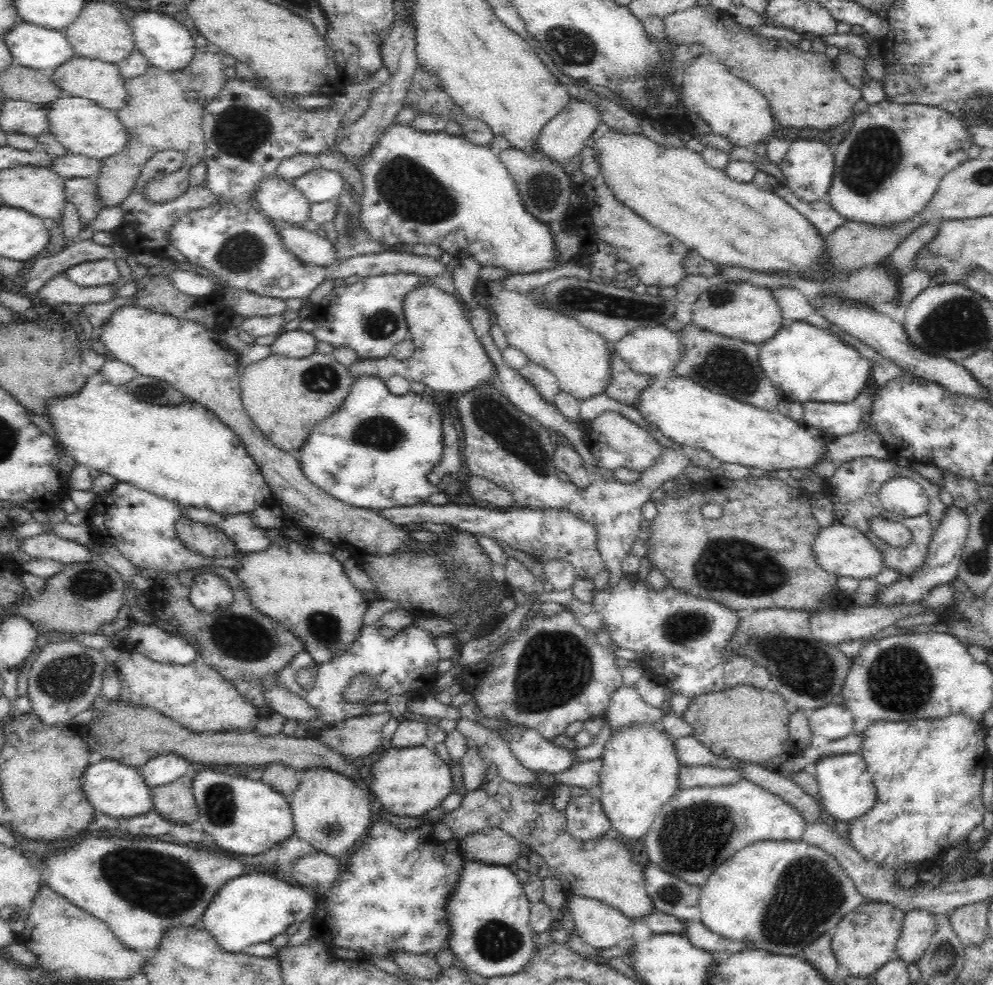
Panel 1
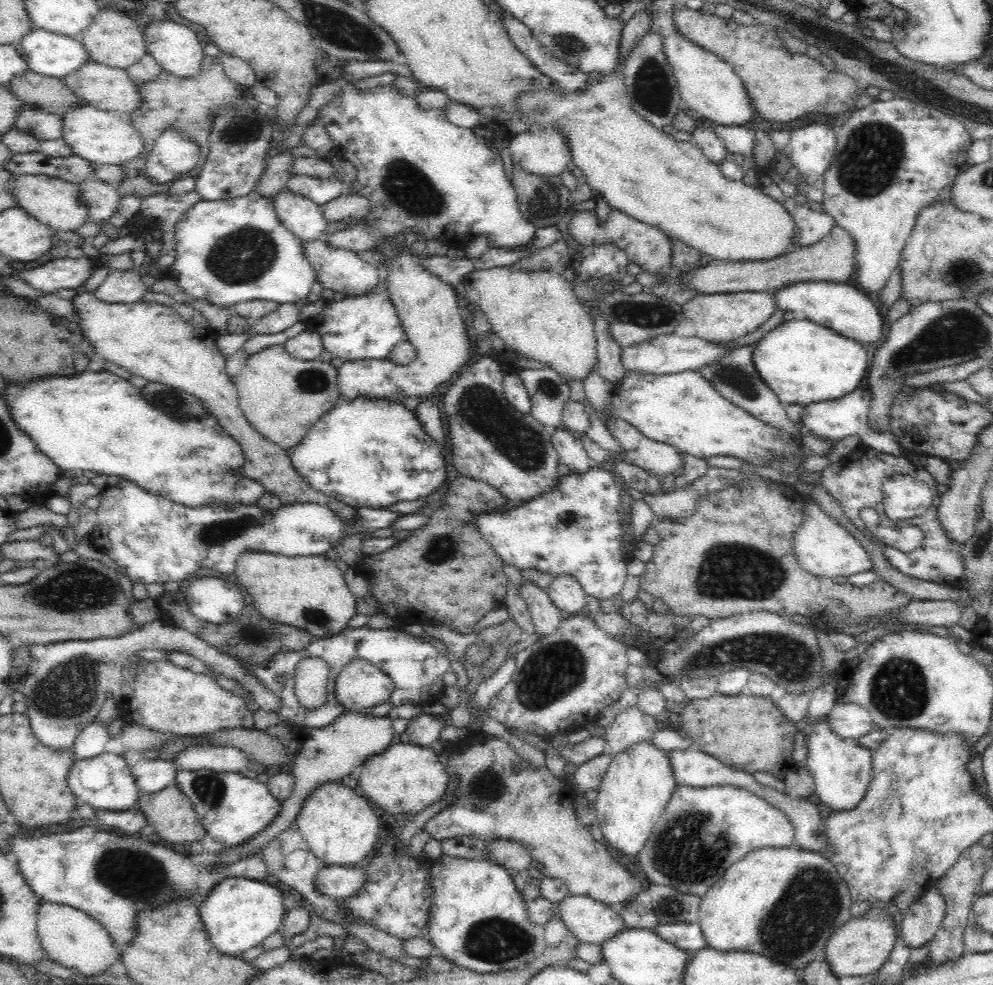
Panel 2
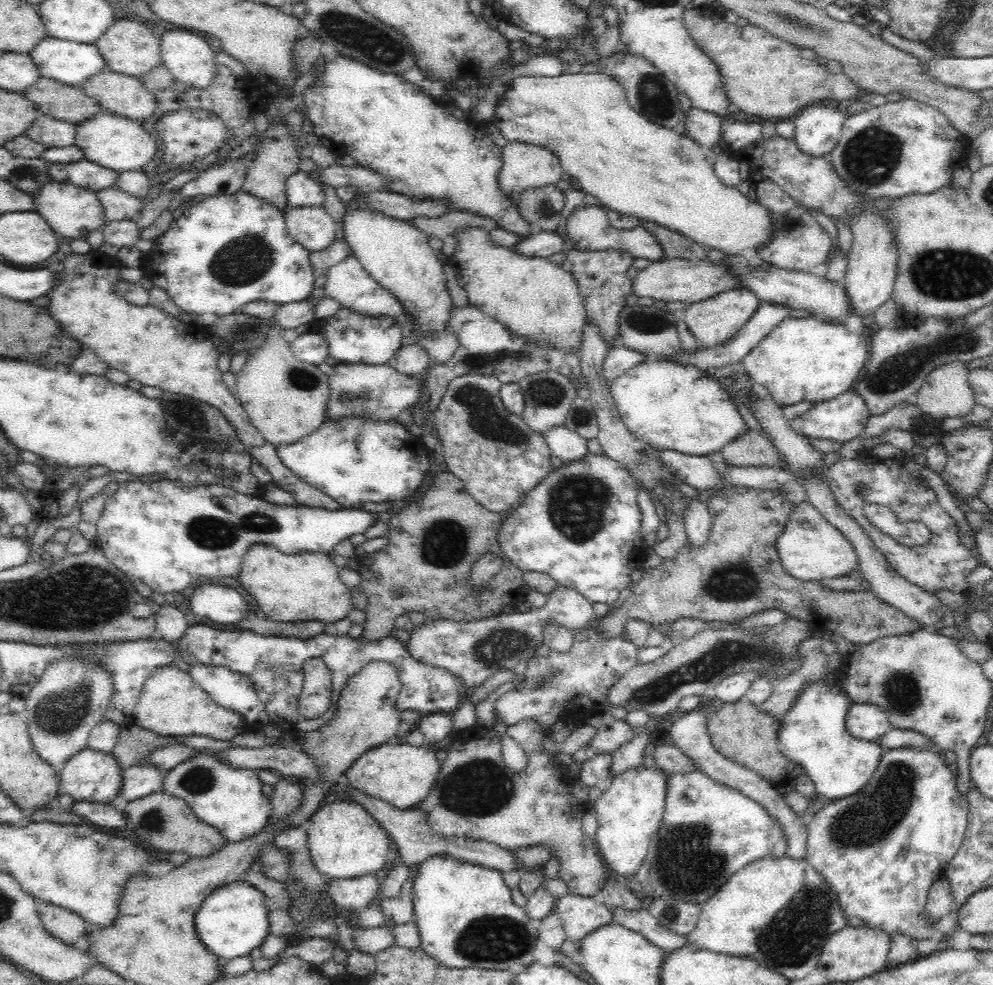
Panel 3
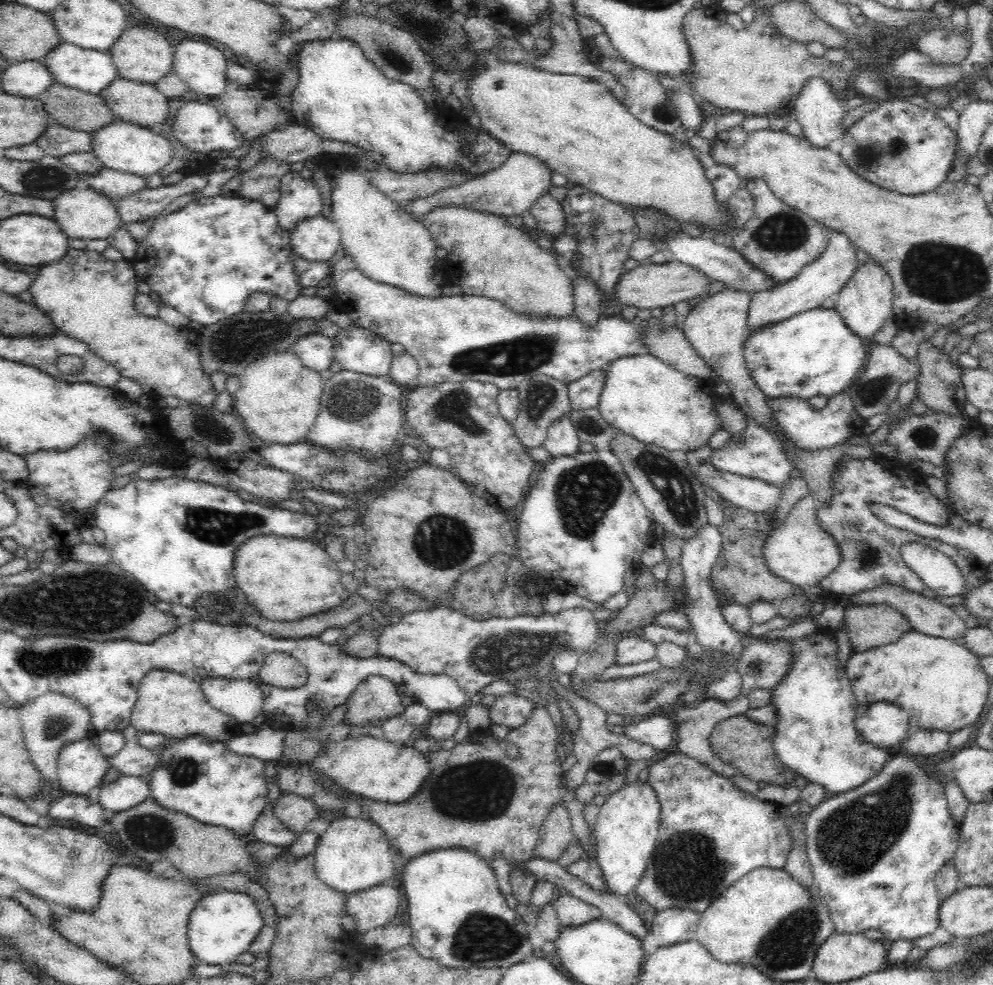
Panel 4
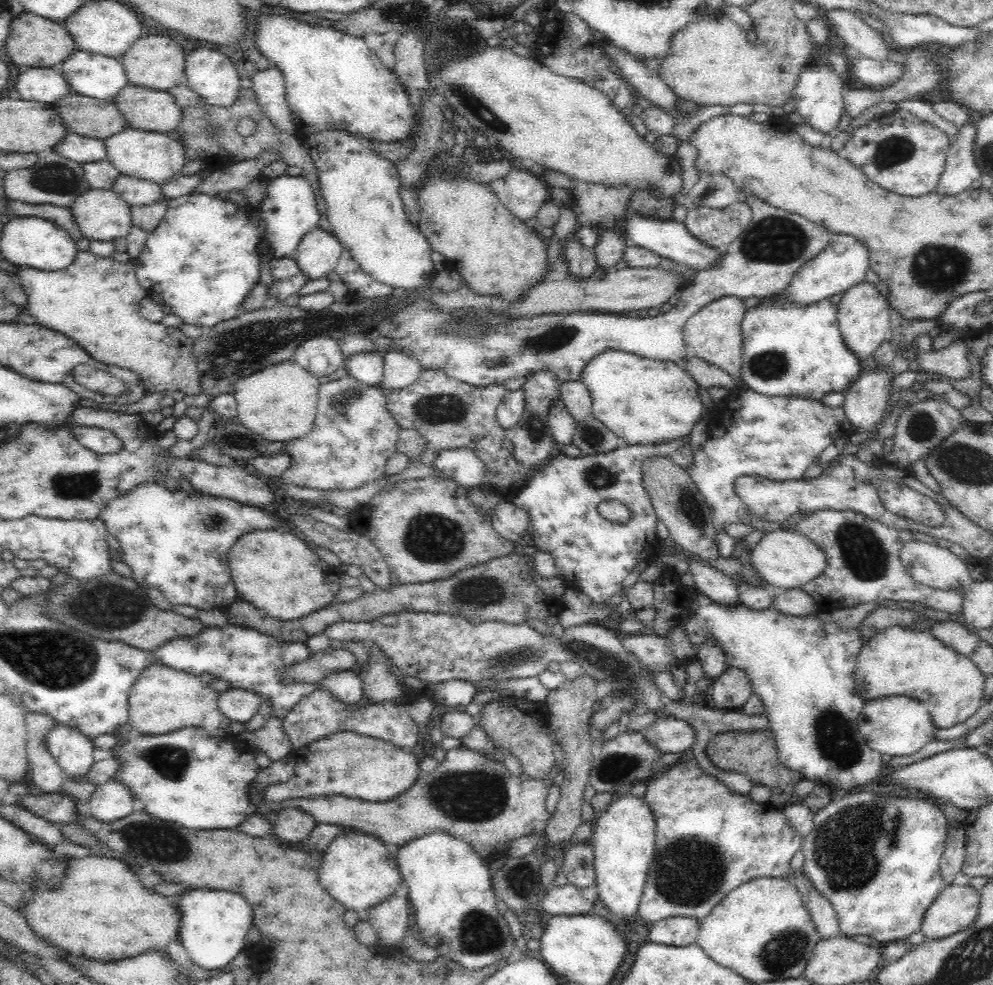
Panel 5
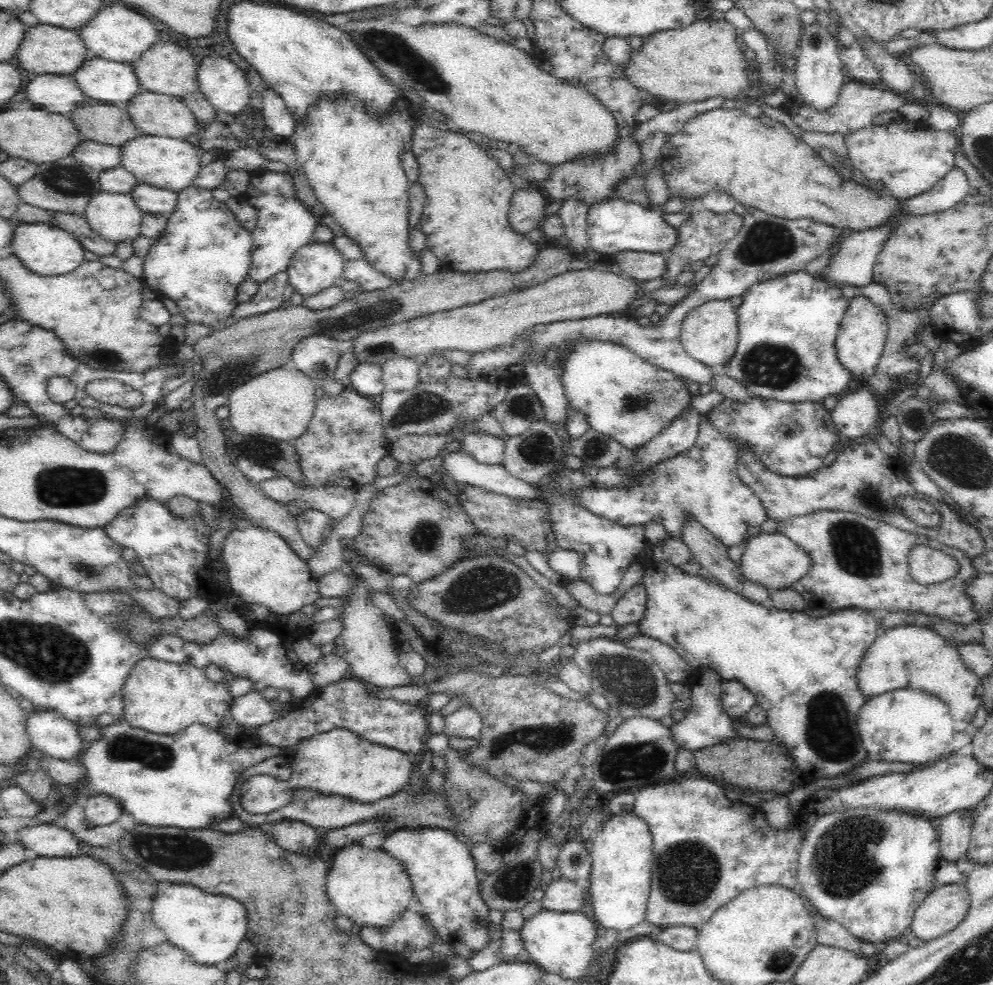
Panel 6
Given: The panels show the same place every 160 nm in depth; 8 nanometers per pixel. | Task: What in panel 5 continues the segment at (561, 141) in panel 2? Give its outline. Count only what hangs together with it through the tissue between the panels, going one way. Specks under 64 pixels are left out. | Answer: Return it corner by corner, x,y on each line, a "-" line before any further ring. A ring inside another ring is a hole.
512,167
508,176
489,185
502,204
520,221
534,224
540,207
550,199
550,188
531,170

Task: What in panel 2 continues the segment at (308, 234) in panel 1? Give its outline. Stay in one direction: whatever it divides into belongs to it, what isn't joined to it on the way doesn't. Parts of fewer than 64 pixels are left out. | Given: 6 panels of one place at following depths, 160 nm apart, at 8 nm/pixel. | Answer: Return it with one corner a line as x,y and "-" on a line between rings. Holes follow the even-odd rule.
324,238
302,241
306,260
314,267
317,280
324,290
342,292
346,297
359,297
371,293
380,283
378,267
362,261
355,252
330,247

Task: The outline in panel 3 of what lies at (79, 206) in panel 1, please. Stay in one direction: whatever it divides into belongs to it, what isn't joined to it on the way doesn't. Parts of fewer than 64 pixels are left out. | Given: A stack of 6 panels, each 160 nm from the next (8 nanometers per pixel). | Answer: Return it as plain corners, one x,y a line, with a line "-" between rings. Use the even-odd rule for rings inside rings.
116,187
96,191
108,221
133,220
142,210
144,197
128,194

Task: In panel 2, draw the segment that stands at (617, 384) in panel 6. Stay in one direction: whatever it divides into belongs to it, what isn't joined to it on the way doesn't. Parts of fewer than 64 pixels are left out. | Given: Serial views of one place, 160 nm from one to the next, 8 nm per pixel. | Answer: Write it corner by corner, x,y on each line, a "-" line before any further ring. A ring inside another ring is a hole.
628,371
627,376
624,376
624,379
621,381
621,384
615,386
612,389
612,406
613,406
613,416
616,418
620,418
624,420
627,424
635,426
642,435
648,437
650,440
654,440
656,442
663,442
669,444
670,446
676,447
680,452
684,454
690,454
692,456
698,458
710,458
711,456
735,456
736,458
741,458
745,460
745,462
749,462
749,464
764,464
764,462
768,462
768,460
776,460
776,458
781,458
784,460
784,456
786,454
795,454
795,456
805,457
804,453
800,453
794,446
792,445
792,439
799,441
796,438
791,438
788,433
784,431
780,431
780,429
776,427
772,427
770,424
765,424
762,420
757,420
754,416
751,416
748,412
745,412
742,408
731,404
728,400
724,399
712,384
705,380
702,375
700,375
699,371
685,371
678,372
675,374
664,374
664,375
654,375
654,374
643,374
633,371

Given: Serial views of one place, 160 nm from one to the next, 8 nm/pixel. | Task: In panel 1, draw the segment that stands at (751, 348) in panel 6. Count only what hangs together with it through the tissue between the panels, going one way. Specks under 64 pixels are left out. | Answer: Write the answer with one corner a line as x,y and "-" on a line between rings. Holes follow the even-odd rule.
804,320
784,322
772,339
759,345
759,364
766,377
776,388
779,399
804,404
810,401
848,403
855,400
862,391
870,390
871,372
874,366
863,358
856,349
829,329
812,326

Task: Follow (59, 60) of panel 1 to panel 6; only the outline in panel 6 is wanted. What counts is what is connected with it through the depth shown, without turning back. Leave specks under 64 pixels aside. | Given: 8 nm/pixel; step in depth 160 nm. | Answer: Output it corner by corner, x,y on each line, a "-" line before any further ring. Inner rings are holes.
92,57
73,74
86,98
124,109
142,90
133,65

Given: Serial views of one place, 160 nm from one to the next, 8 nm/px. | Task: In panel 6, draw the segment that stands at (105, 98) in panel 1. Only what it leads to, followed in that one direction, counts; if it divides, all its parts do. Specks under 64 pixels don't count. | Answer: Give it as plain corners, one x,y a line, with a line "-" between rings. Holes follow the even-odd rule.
140,90
126,109
140,135
186,139
197,134
196,117
181,98

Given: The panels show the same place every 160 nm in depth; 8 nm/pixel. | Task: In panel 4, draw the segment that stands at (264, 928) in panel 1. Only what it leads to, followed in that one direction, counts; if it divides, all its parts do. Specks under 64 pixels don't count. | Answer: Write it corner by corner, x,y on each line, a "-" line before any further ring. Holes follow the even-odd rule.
230,890
210,892
192,909
187,928
188,945
197,962
228,965
244,952
263,926
262,916
254,900
245,893

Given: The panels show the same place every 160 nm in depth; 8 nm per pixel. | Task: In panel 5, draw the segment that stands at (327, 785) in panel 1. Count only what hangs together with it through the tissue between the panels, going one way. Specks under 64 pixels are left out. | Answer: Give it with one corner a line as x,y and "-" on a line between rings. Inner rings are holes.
354,831
340,834
333,841
320,860
319,878
324,890
346,910
352,909
362,915
400,887
403,879
399,865
393,861
380,838

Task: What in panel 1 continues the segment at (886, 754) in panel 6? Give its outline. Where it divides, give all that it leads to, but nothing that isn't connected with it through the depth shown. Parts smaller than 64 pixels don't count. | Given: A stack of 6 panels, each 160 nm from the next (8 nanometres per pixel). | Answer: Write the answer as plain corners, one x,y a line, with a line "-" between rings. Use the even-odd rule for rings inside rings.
839,700
831,705
808,712
809,725
814,735
837,741
854,733
854,715

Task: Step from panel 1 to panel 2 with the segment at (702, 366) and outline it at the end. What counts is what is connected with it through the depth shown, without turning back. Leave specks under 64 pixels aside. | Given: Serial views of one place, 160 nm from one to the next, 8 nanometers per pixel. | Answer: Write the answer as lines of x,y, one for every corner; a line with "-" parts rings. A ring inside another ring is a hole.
754,342
752,345
742,346
742,348
734,350
732,356
726,356
726,358
720,359
720,362
714,362
714,364
710,364
706,368
700,368
700,375
705,380
708,380
712,387
731,404
742,408
757,420
762,420
765,424
770,424
772,427
788,433
791,438
800,440
804,432
801,432
801,428
788,419
783,405
779,402
774,392
761,380
754,367
752,356
756,346
757,342

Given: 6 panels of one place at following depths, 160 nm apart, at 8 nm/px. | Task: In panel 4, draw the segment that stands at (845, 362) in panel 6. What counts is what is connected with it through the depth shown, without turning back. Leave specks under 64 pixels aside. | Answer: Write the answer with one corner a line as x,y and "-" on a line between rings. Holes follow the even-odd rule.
872,260
868,264
860,265
852,278
838,293
838,301
834,308
848,325
848,329
858,336
865,345
871,345
876,332
893,316
893,290
892,279
888,272

